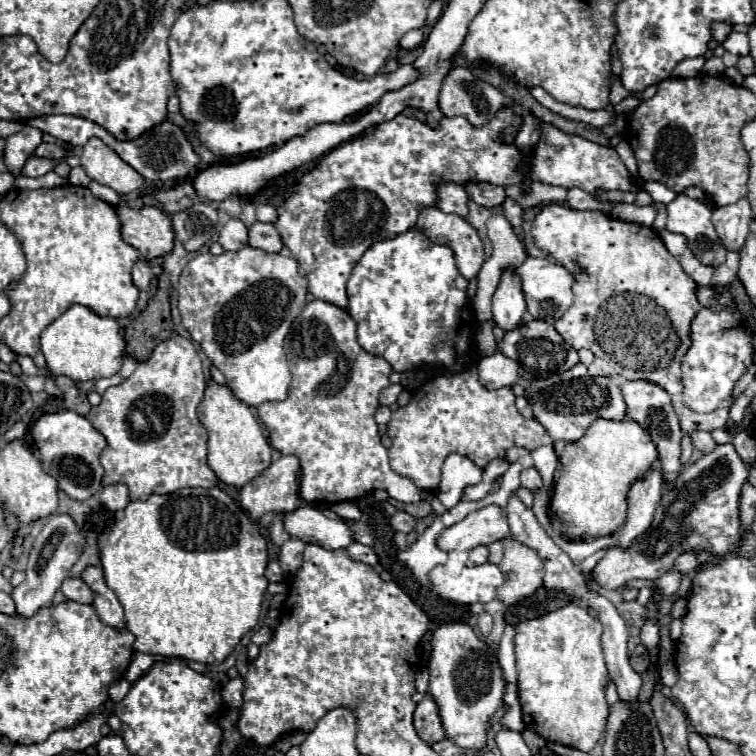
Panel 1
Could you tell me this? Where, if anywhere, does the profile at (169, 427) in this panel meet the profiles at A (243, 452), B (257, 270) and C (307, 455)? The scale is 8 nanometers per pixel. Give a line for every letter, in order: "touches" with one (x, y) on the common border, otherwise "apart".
A: touches (206, 433)
B: touches (197, 345)
C: apart

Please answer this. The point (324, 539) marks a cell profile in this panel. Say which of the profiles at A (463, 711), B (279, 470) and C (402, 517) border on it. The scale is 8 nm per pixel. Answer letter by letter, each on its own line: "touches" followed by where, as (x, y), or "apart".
A: apart
B: touches (291, 509)
C: apart

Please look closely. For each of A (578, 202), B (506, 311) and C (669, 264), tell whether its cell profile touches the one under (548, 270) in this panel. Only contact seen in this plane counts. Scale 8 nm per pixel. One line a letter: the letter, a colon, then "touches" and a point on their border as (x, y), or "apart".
A: apart
B: touches (520, 287)
C: touches (571, 287)

